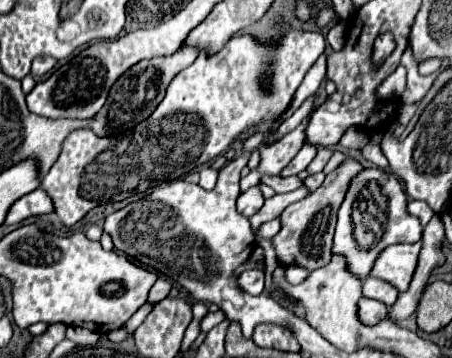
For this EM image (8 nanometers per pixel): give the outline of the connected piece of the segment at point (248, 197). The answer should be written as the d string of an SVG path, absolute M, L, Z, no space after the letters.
M248 189L238 197L238 213L244 217L252 217L256 215L264 205L264 197L260 193L260 189Z

